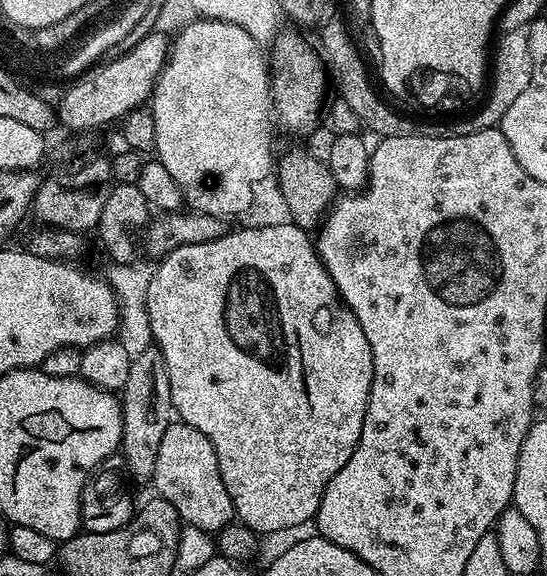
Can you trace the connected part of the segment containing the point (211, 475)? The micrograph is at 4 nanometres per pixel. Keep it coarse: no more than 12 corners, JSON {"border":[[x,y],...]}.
{"border":[[166,427],[150,481],[185,526],[236,517],[210,439]]}

